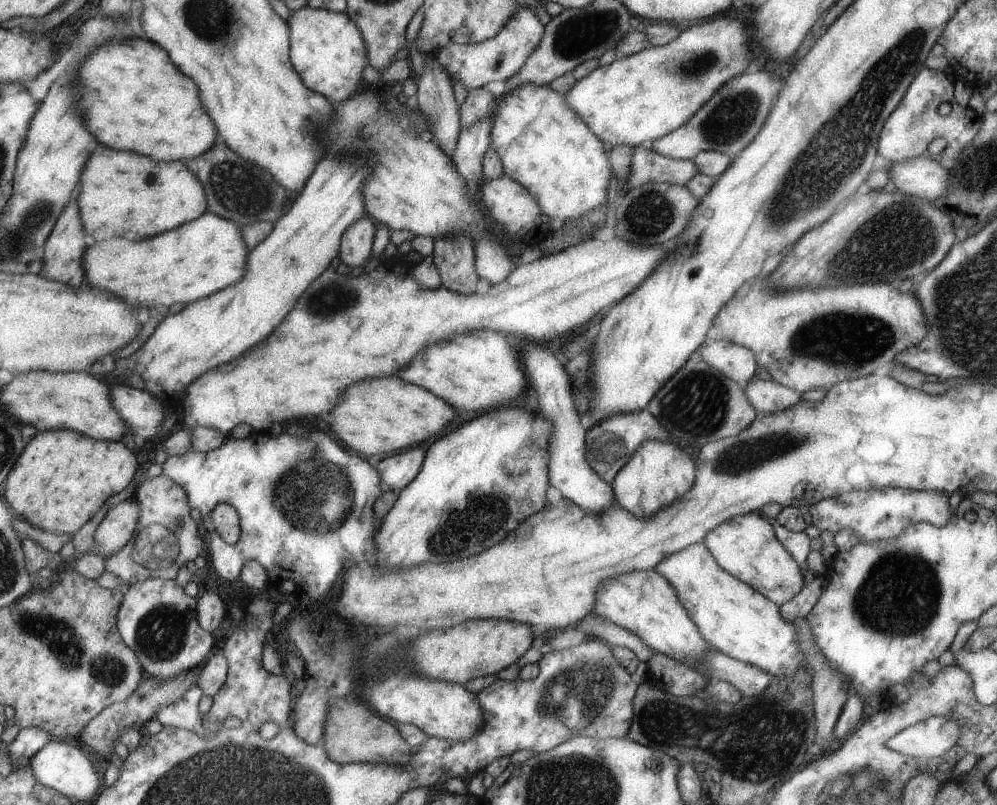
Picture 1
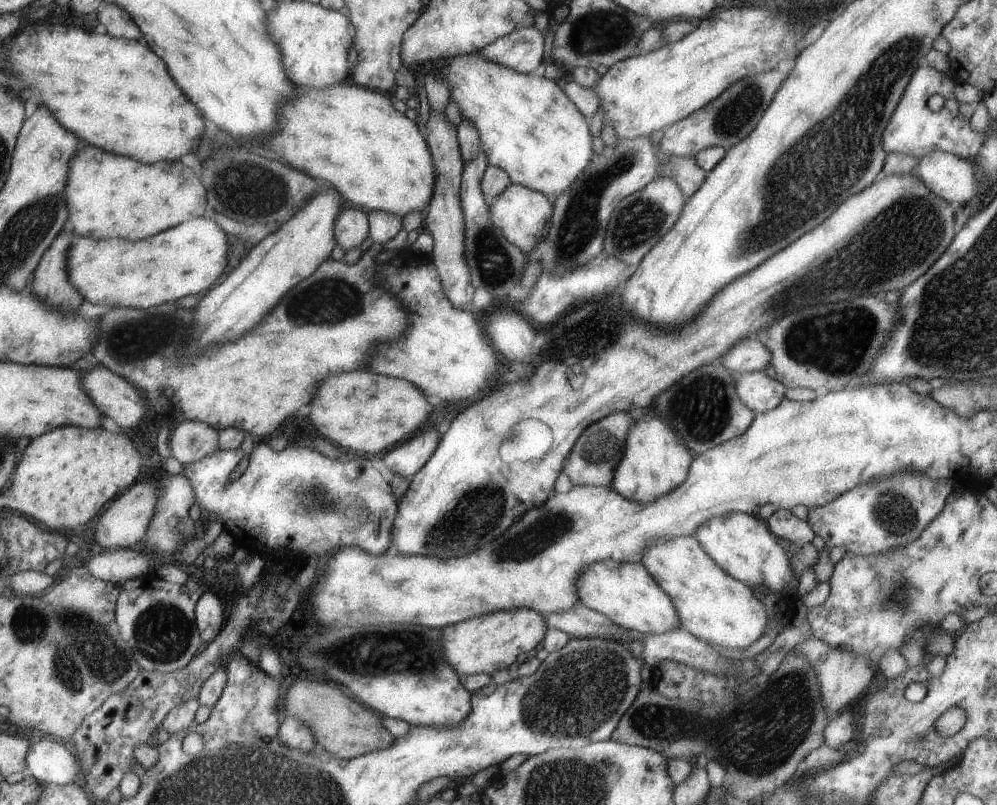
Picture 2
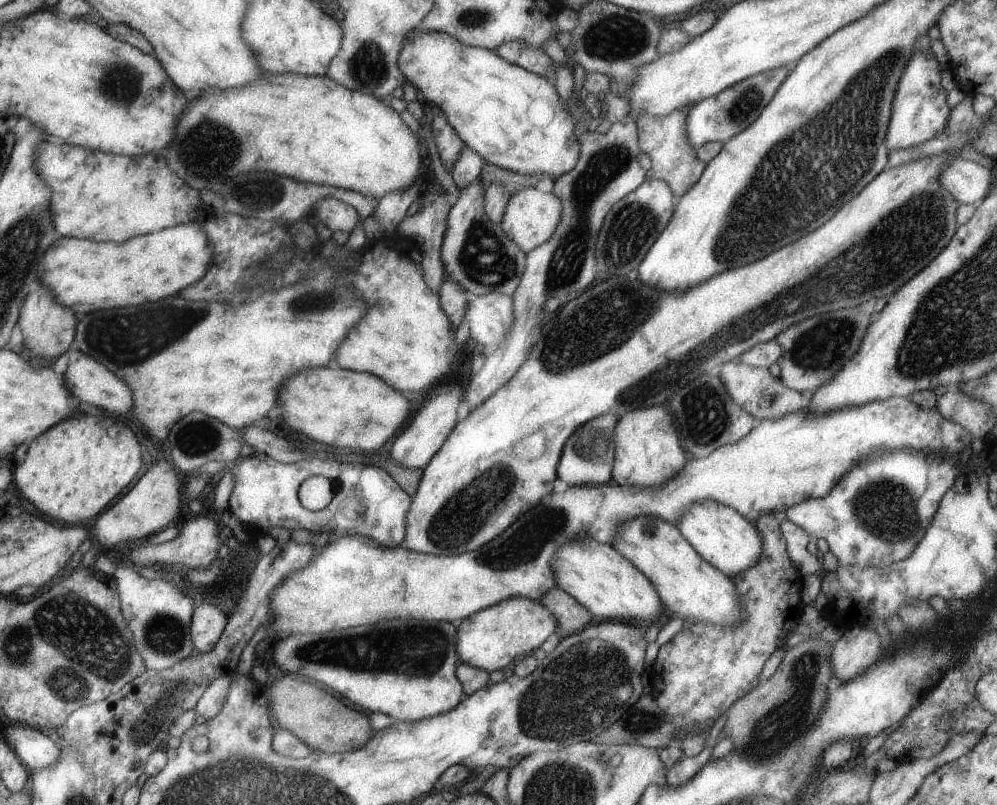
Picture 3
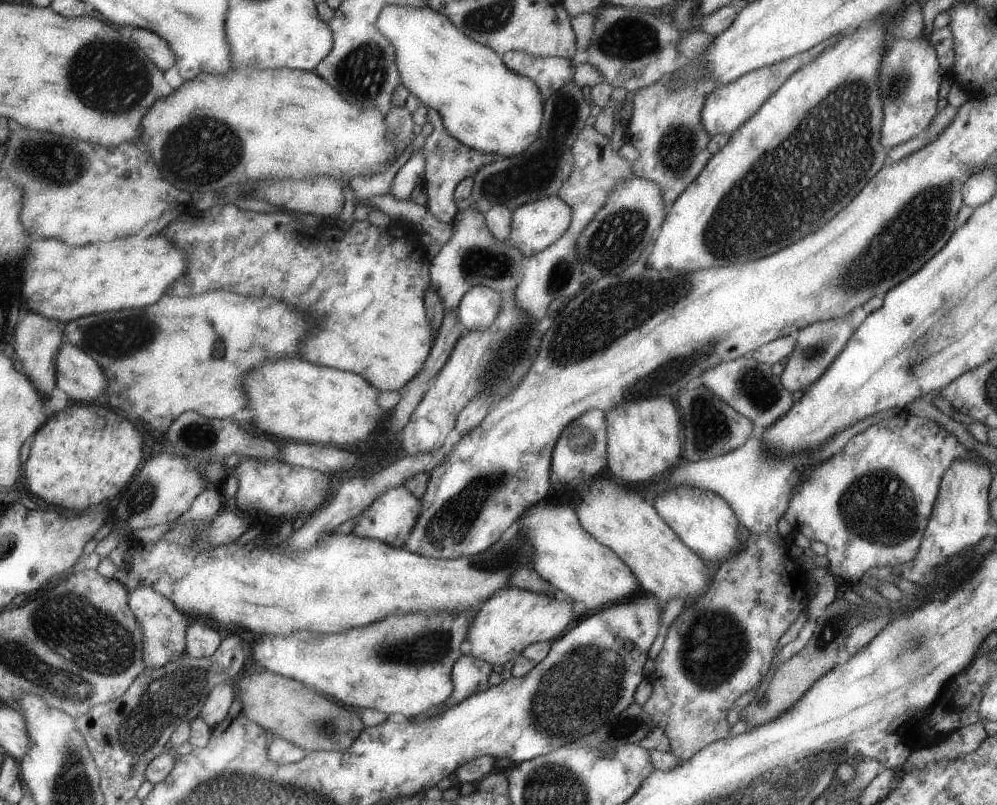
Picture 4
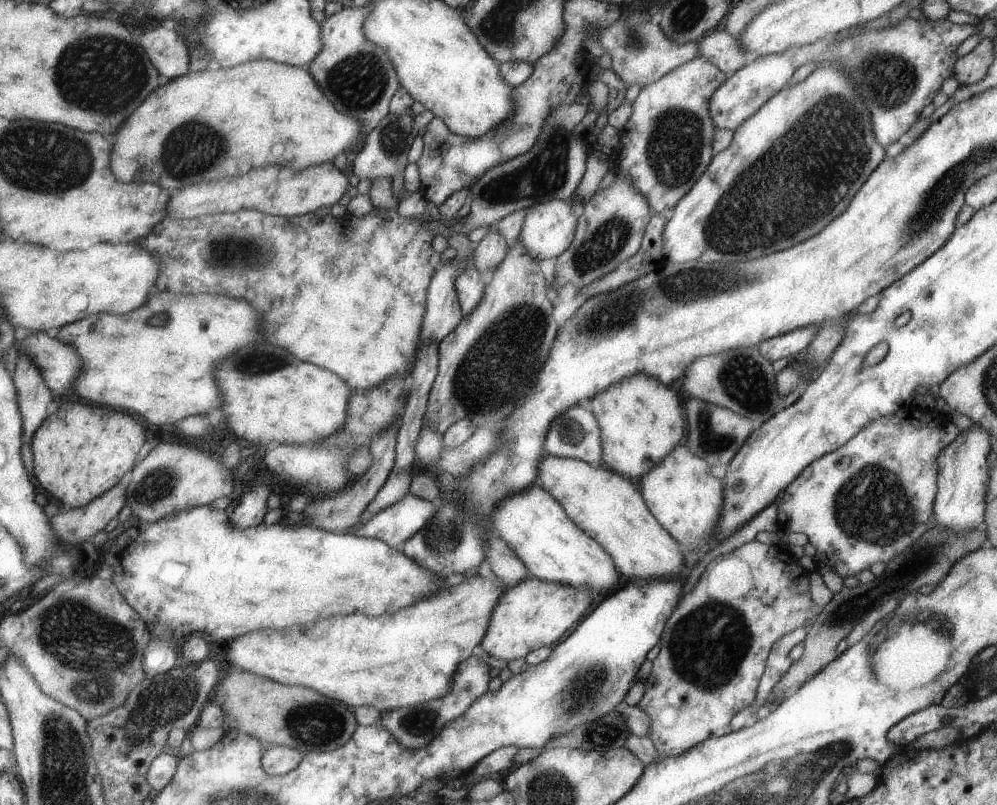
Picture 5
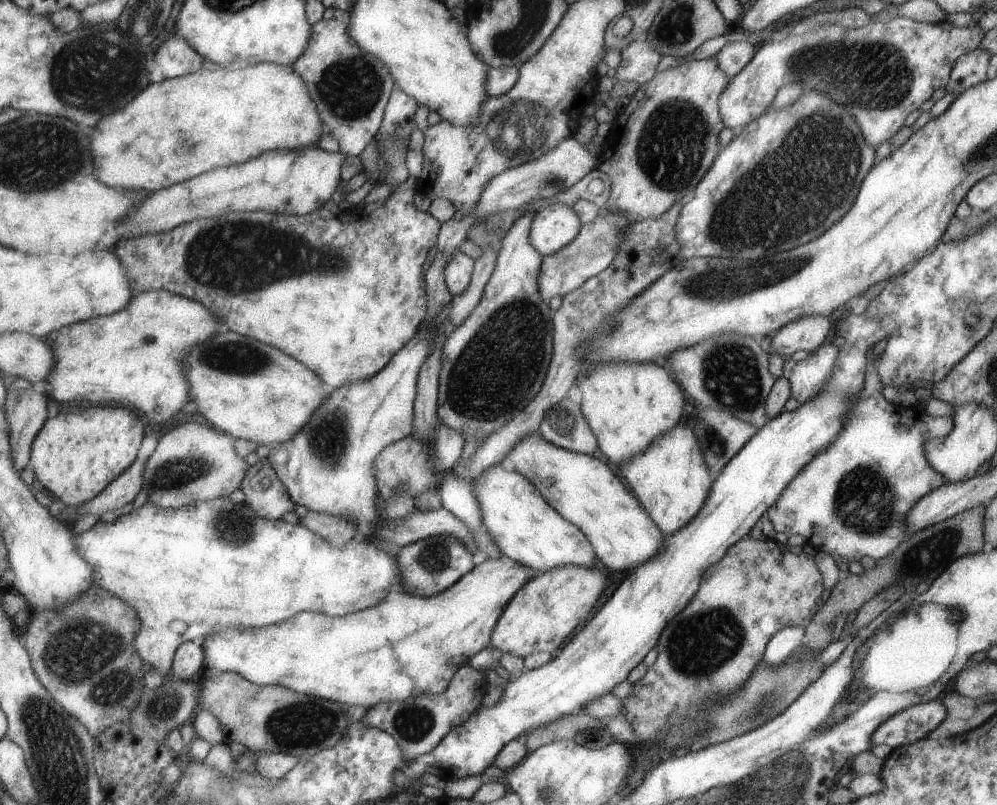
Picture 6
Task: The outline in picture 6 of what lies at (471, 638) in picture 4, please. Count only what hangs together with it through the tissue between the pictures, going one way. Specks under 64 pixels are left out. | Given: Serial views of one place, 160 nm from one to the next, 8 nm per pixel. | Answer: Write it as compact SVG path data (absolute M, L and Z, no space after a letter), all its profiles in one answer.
M565 565L553 567L531 577L505 605L495 623L490 644L501 653L526 657L535 653L555 654L577 626L581 626L599 594L605 588L605 569Z

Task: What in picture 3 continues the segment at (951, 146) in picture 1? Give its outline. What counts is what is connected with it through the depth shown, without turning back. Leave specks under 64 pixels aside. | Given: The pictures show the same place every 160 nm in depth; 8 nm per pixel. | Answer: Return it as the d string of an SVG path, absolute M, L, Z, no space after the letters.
M930 49L914 51L903 68L900 80L896 84L893 104L891 104L891 122L889 134L885 138L887 151L907 149L934 137L942 137L950 112L946 104L946 92L940 84L941 68Z

